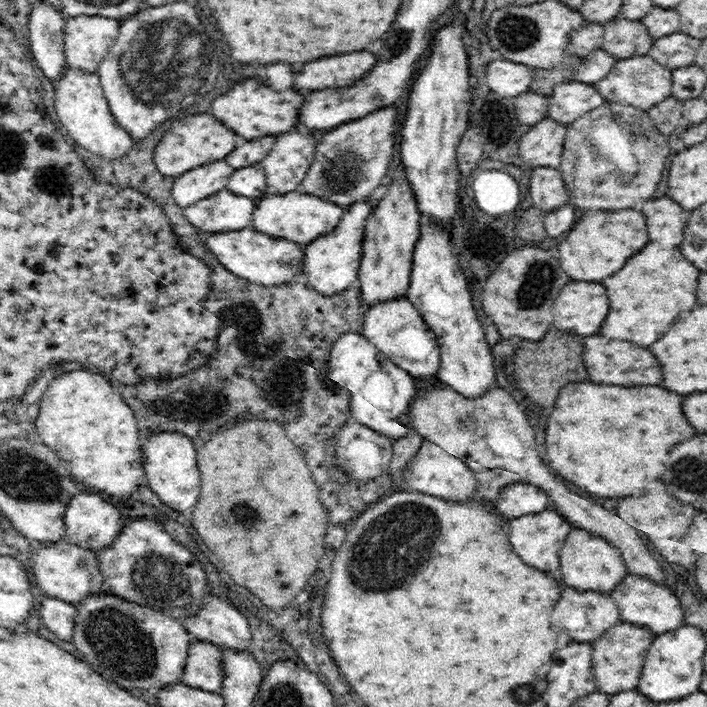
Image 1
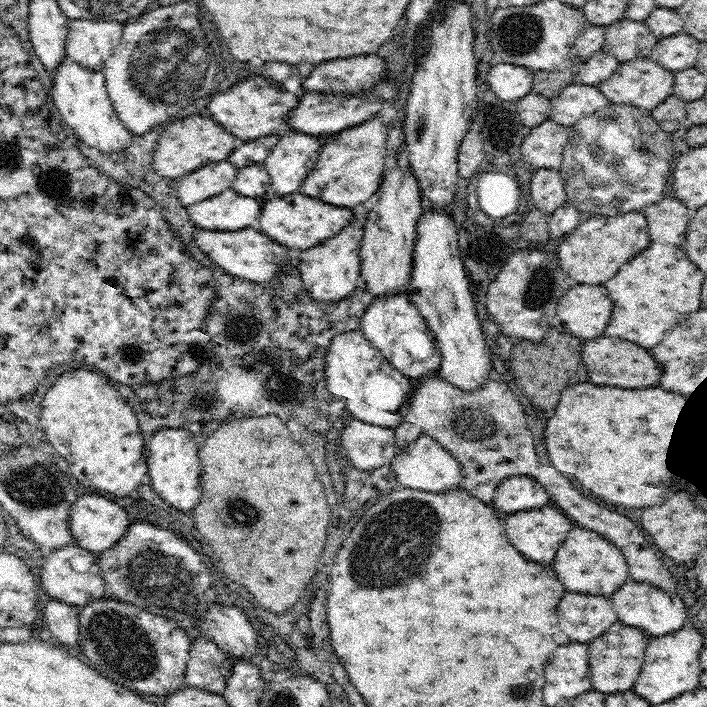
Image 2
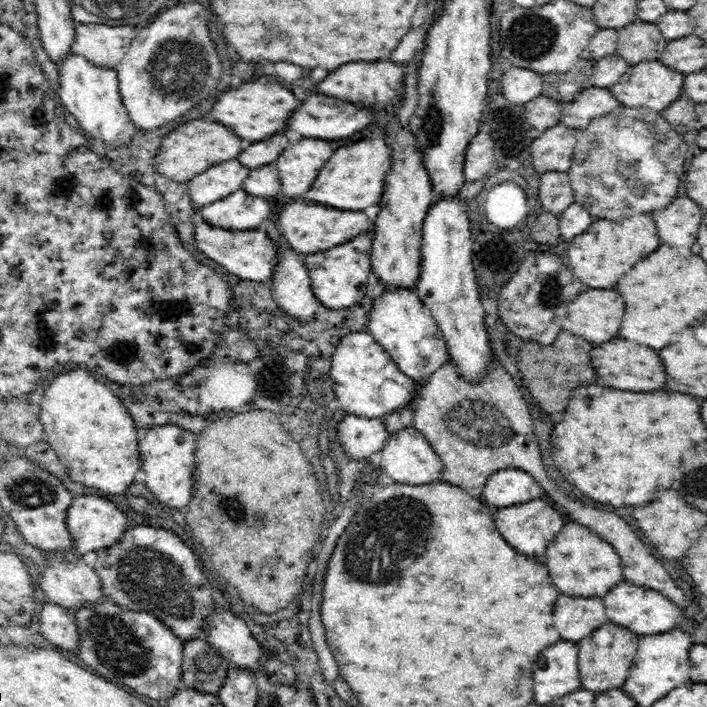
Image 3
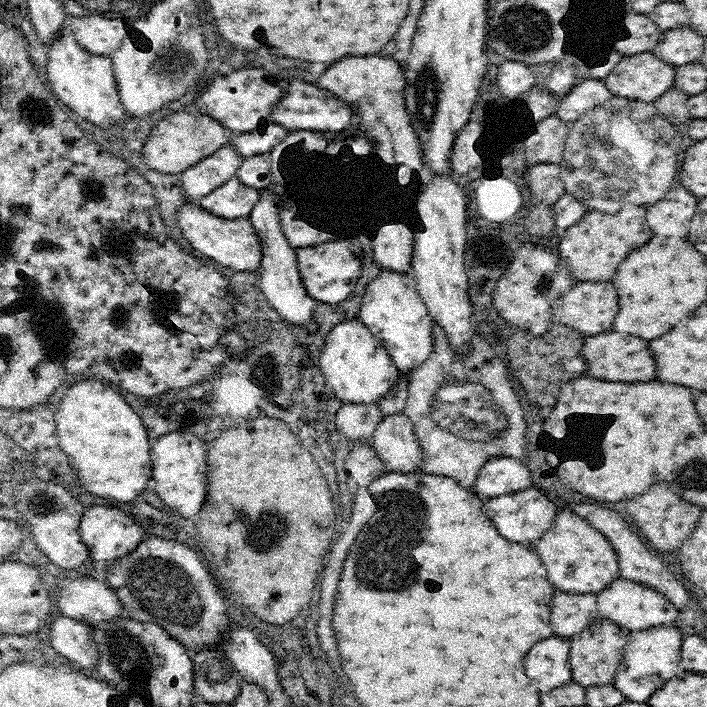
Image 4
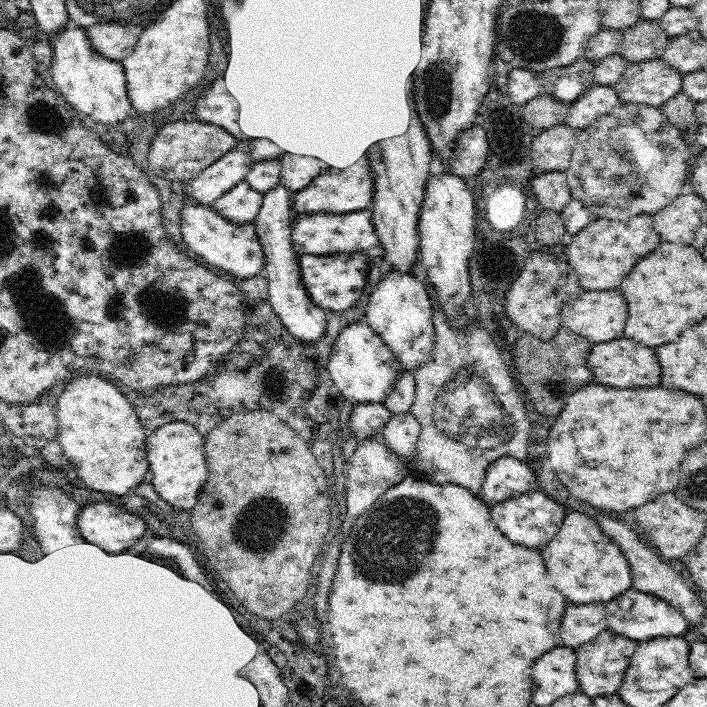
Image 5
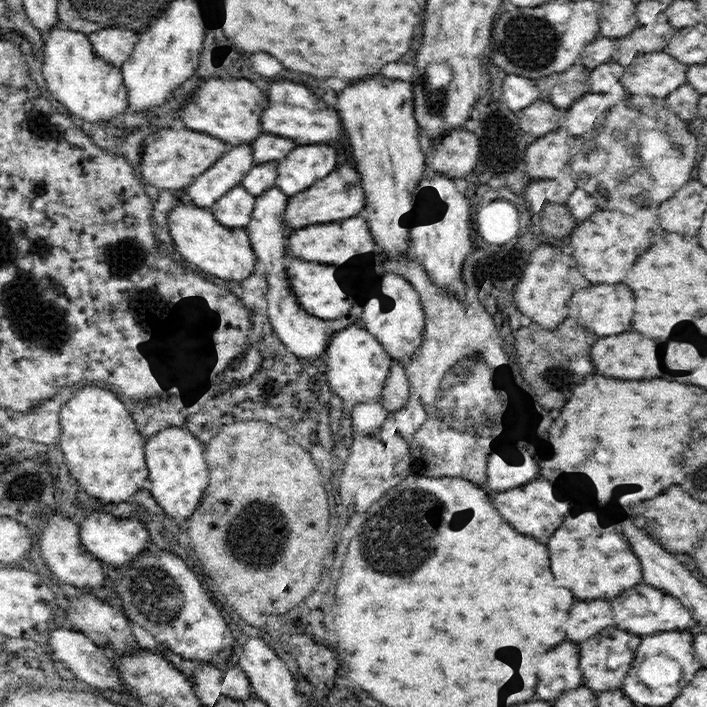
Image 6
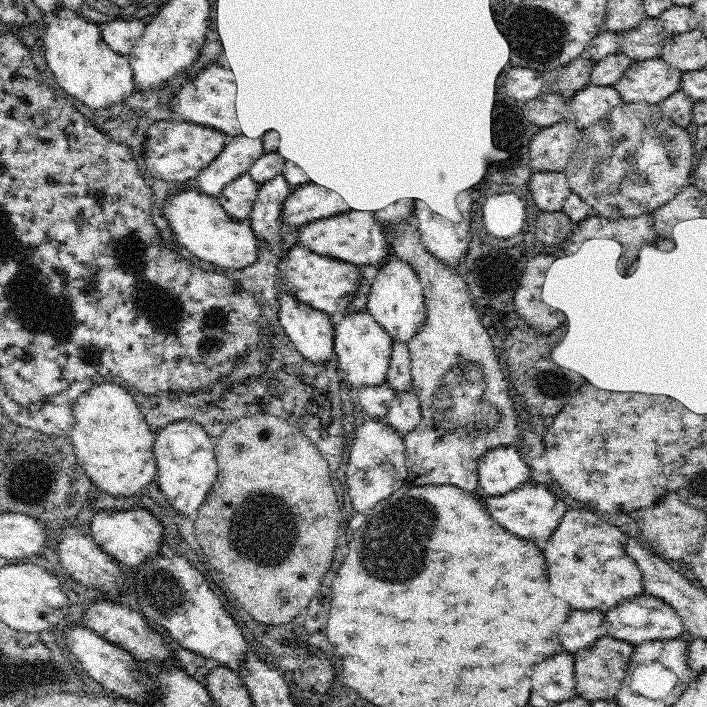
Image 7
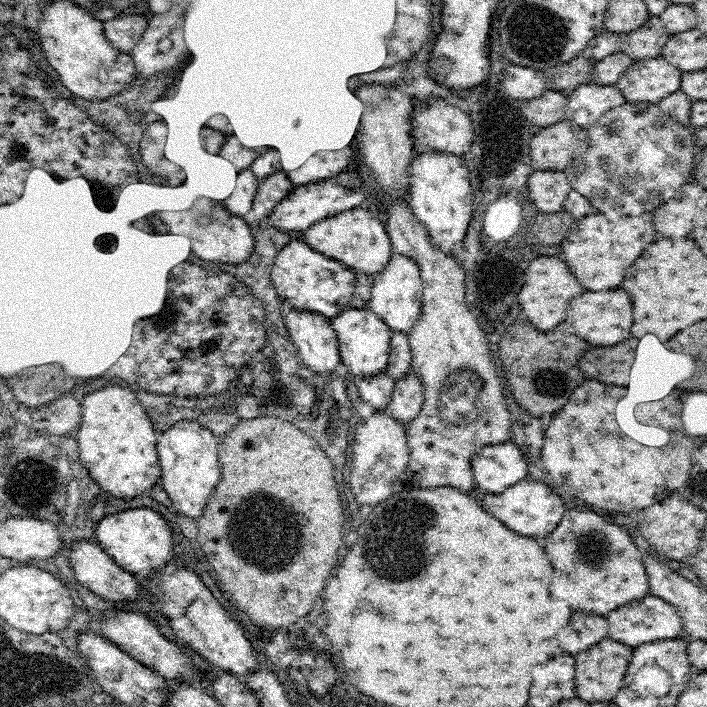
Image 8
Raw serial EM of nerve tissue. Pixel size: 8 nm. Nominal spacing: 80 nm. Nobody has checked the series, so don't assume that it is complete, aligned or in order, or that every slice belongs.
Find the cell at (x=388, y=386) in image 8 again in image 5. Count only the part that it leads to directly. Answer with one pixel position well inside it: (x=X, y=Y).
(x=368, y=420)

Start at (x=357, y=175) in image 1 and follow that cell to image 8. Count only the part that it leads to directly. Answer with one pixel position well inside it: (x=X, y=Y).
(x=306, y=206)

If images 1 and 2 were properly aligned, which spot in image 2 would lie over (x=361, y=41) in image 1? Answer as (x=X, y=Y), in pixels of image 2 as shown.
(x=363, y=44)

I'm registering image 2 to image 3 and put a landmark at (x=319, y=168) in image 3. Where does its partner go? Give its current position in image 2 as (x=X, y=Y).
(x=309, y=165)

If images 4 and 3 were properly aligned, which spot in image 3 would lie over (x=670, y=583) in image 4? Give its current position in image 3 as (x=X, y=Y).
(x=678, y=591)

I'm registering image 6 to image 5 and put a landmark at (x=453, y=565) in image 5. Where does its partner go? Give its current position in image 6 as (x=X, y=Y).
(x=458, y=558)

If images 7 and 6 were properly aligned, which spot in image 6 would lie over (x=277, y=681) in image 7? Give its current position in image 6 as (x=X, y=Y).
(x=282, y=674)

